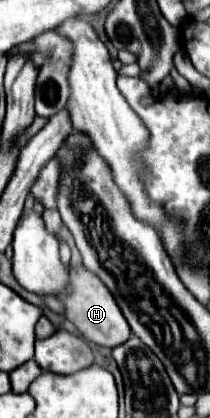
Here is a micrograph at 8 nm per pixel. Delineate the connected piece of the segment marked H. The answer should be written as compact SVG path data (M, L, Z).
M79 267L75 273L71 273L71 287L73 287L73 291L69 295L67 293L59 295L59 299L65 305L65 317L81 331L81 335L87 341L93 341L97 345L113 349L113 347L123 345L131 337L129 323L125 321L113 295L109 293L109 289L105 289L103 281L99 281L85 267Z

